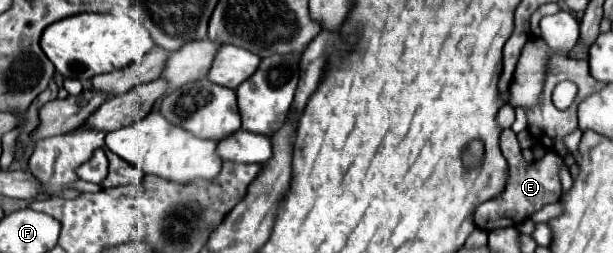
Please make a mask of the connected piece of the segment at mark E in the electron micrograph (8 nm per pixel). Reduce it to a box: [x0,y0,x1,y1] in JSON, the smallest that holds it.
[475,129,563,231]

